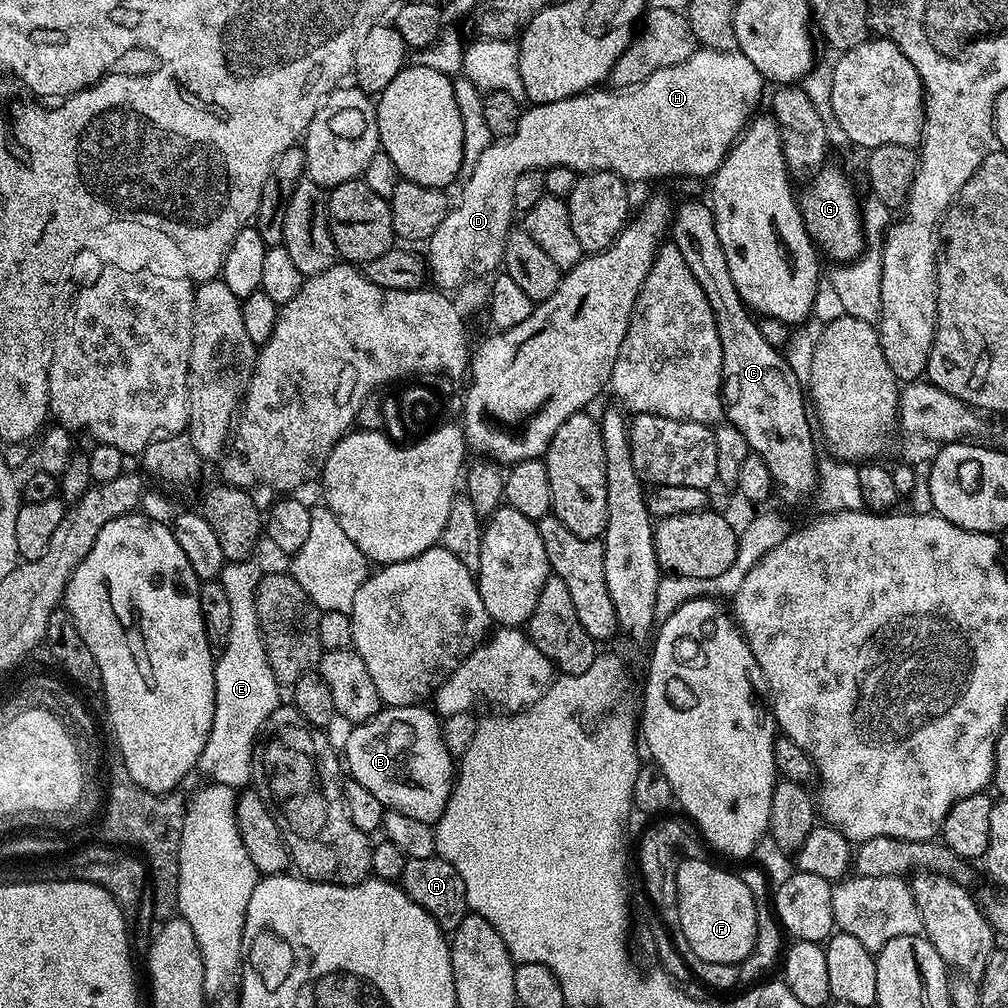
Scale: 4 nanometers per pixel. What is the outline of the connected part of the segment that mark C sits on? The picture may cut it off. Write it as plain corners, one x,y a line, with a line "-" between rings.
694,200
684,203
681,207
679,205
670,232
672,242
685,259
690,272
694,274
695,281
702,287
702,292
706,294
706,302
709,303
711,313
714,314
718,342
722,346
720,391
724,397
724,416
727,423
742,430
742,438
746,438
749,449
757,452
762,462
766,462
766,467
772,475
773,485
778,489
778,496
788,504
800,504
807,496
809,499
818,486
818,455
816,456
816,444
812,441
814,424
810,419
810,408
806,403
806,392
802,387
801,377
799,380
795,370
784,361
785,353
779,348
770,346
770,342
762,338
759,323
755,319
751,320
753,319
751,311
738,294
734,280
730,276
711,207
707,203
702,204

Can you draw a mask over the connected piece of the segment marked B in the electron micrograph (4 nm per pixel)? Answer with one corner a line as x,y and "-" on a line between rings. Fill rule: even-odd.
411,704
401,708
381,707
375,717
364,723
357,723
348,741
342,748
342,760
352,771
351,779
357,784
366,786
378,802
382,802
391,811
410,814
410,818
418,818
422,822
432,824
440,819
446,810
446,802
452,793
454,783
454,758
450,750
446,750
442,720
431,707

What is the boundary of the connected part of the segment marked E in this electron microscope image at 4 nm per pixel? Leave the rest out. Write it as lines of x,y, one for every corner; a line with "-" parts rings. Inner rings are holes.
255,559
233,560
225,563
220,571
218,583
222,590
226,590
226,599
230,602
230,638
226,638
226,646
219,649
214,660
214,722
206,746
202,746
198,765
199,771
204,771
211,783
225,784
237,790
251,785
256,735
266,718
270,718
272,711
282,704
282,688
270,670
258,626
256,587
262,569
256,563

